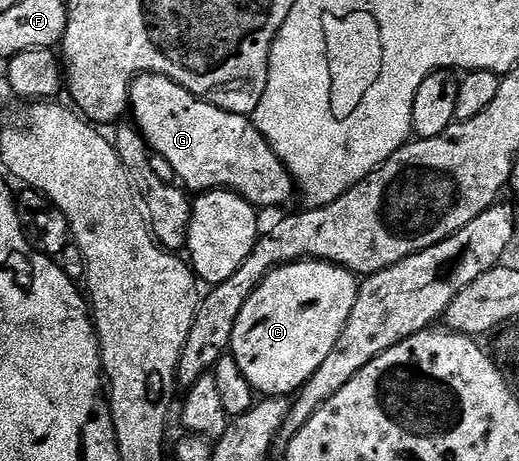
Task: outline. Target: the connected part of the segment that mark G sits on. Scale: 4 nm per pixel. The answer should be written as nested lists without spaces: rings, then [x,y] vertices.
[[[136,75],[129,92],[129,107],[135,110],[134,126],[143,134],[148,147],[175,170],[176,177],[180,179],[178,182],[188,192],[226,189],[246,199],[256,209],[279,207],[290,201],[291,194],[296,194],[295,181],[287,172],[287,167],[277,157],[277,153],[273,153],[263,134],[248,116],[229,113],[217,105],[206,103],[164,75]]]

